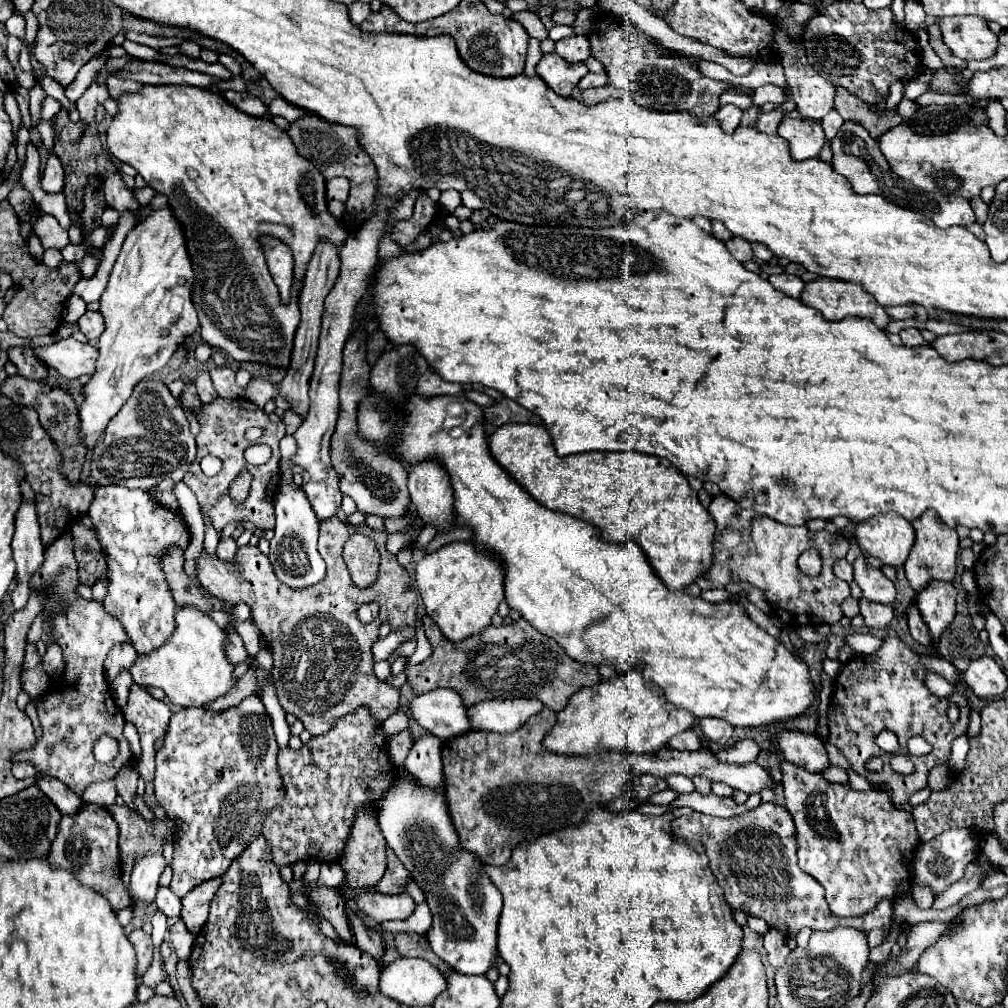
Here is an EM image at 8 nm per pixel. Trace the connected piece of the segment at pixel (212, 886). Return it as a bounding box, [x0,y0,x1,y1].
[181,880,221,932]

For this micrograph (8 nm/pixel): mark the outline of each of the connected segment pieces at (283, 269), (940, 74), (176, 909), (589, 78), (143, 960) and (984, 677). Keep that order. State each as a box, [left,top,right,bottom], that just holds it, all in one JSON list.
[[263,238,293,302],[929,68,965,94],[155,888,181,918],[577,72,609,90],[129,928,153,976],[963,656,1007,698]]

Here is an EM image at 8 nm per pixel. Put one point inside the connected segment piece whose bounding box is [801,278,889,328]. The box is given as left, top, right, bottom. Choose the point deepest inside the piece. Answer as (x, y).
(835, 299)

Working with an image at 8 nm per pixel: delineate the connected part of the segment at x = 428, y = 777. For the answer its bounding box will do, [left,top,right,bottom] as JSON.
[405,736,443,790]

